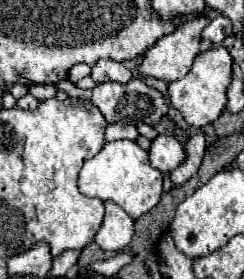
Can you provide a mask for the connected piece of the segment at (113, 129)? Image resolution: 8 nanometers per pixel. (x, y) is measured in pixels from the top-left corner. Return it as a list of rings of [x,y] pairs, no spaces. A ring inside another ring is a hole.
[[[110,123],[110,125],[106,125],[104,137],[106,137],[106,141],[118,141],[118,139],[130,139],[130,141],[136,141],[138,131],[136,131],[134,125],[126,125],[126,123]]]

